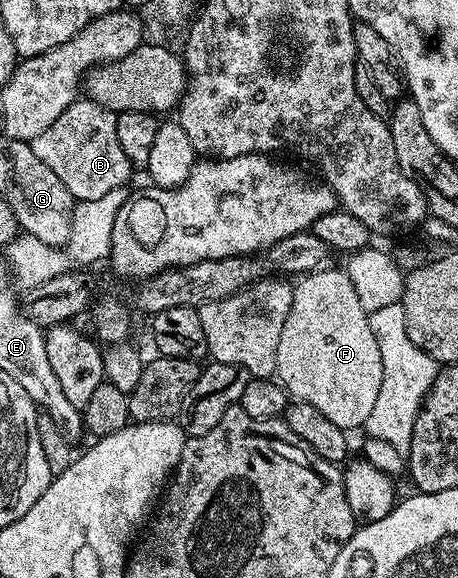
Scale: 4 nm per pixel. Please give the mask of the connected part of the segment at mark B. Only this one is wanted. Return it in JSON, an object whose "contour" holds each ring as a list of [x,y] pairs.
{"contour":[[[78,97],[71,106],[63,109],[59,117],[55,117],[55,125],[43,129],[39,137],[31,140],[35,157],[67,185],[67,189],[77,201],[95,201],[111,189],[119,189],[128,184],[129,174],[135,171],[127,153],[123,153],[123,145],[119,145],[119,136],[115,133],[114,112],[108,111],[94,99]]]}

